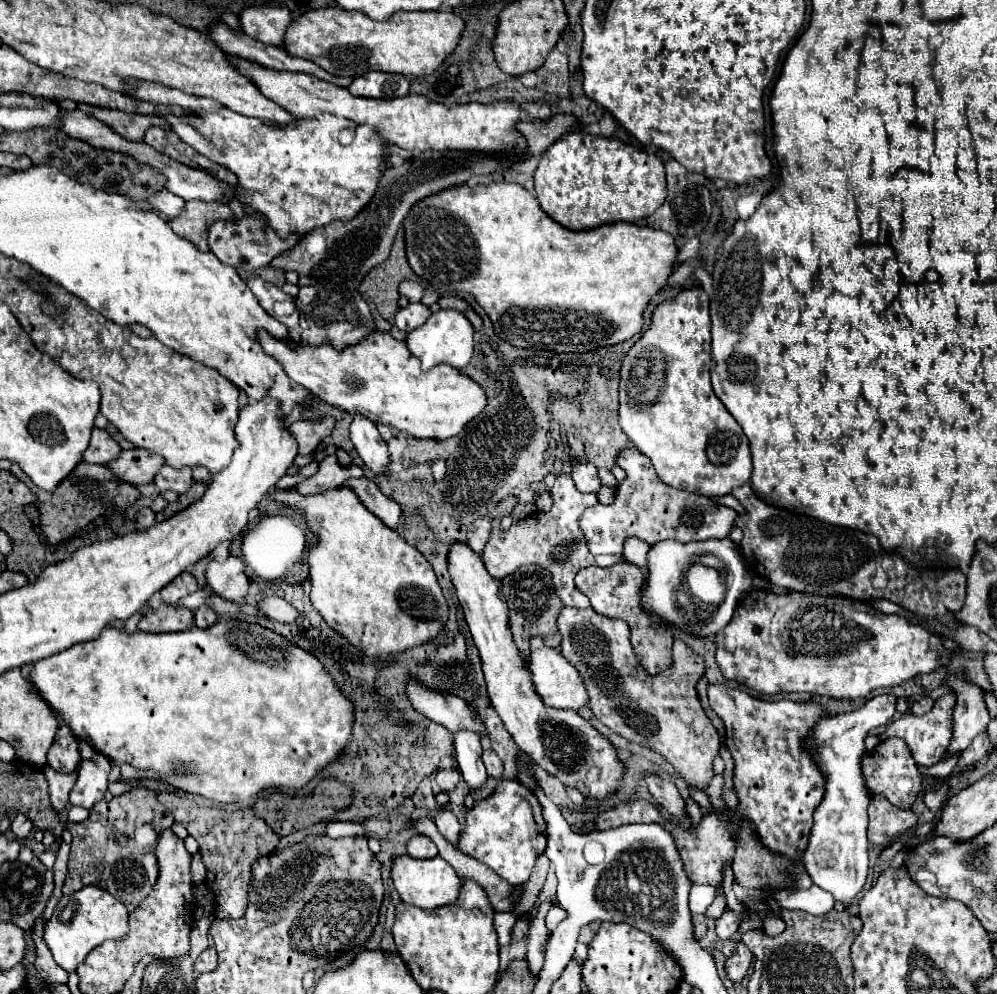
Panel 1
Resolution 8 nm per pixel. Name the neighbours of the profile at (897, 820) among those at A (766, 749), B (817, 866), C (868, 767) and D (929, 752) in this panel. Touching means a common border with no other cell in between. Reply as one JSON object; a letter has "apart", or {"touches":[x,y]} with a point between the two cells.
{"A":"apart","B":{"touches":[868,821]},"C":{"touches":[890,801]},"D":"apart"}

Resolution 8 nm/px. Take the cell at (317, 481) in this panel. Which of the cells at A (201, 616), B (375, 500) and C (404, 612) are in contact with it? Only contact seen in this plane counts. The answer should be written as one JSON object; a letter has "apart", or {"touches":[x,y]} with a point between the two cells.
{"A":"apart","B":{"touches":[350,478]},"C":{"touches":[312,494]}}

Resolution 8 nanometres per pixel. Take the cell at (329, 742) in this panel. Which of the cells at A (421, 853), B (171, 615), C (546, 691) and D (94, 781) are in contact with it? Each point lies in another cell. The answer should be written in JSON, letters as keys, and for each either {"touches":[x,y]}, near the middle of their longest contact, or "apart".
{"A":"apart","B":{"touches":[165,632]},"C":"apart","D":{"touches":[105,755]}}

